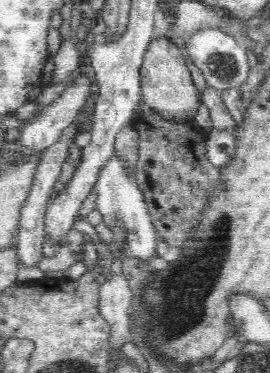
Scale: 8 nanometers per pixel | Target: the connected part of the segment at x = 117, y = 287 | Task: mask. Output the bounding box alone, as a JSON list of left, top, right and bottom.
[99,271,134,349]

